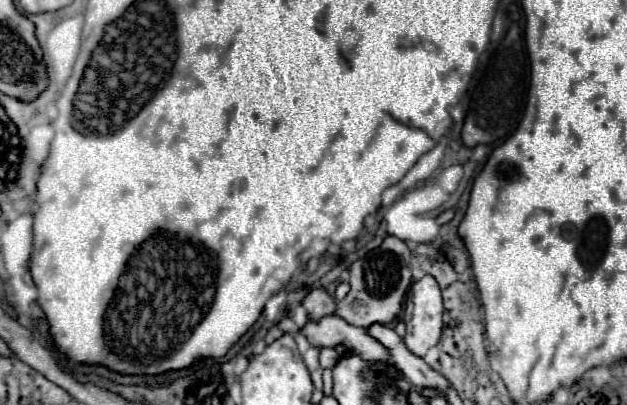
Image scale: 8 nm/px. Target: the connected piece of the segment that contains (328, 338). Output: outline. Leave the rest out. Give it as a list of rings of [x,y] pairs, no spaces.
[[[325,316],[319,322],[307,322],[305,328],[301,330],[301,334],[313,346],[323,348],[323,346],[343,344],[351,352],[355,352],[357,356],[365,358],[367,362],[391,364],[389,362],[389,350],[379,340],[369,336],[369,332],[365,328],[351,326],[345,320],[341,320],[339,316]]]

